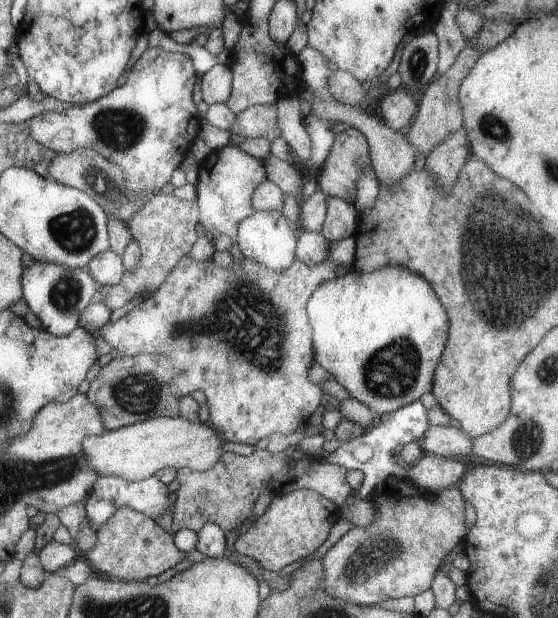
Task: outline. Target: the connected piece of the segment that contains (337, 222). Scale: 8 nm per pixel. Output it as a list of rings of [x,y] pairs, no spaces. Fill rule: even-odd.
[[[328,197],[326,199],[326,217],[322,223],[322,235],[328,241],[342,241],[346,237],[352,237],[356,227],[358,227],[358,211],[354,205],[342,201],[342,199],[334,199]]]

